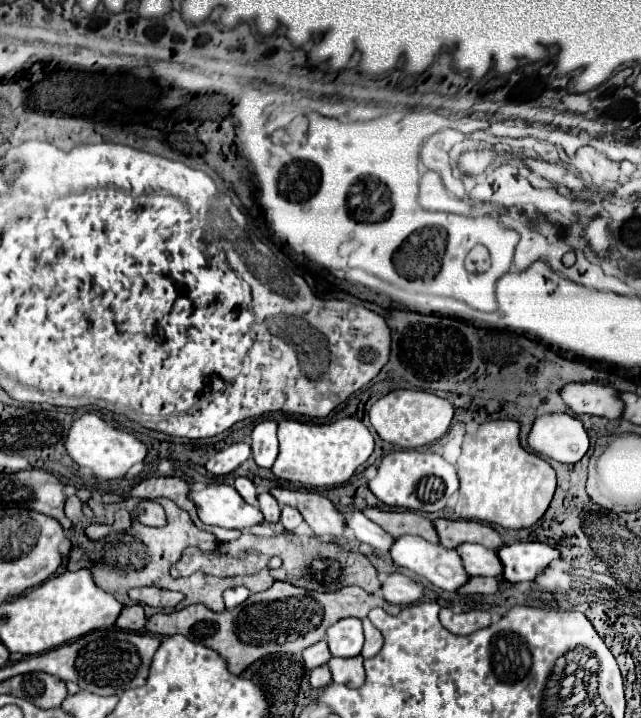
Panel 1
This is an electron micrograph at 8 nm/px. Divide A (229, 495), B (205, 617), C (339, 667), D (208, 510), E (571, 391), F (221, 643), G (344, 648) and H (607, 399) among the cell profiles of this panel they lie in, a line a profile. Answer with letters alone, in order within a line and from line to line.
A D
B F
C
E H
G

